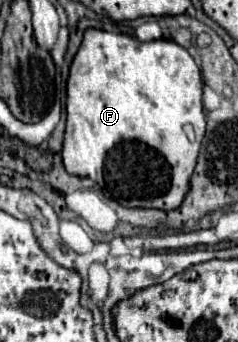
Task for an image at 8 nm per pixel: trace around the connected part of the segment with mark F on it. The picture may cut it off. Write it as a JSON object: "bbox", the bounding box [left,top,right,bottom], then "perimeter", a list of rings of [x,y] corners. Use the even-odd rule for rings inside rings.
{"bbox":[62,29,206,211],"perimeter":[[[86,29],[84,33],[84,41],[78,49],[78,53],[72,59],[70,65],[70,75],[68,75],[68,85],[66,85],[66,113],[68,113],[68,121],[66,121],[66,135],[64,135],[64,149],[62,149],[62,161],[64,167],[70,175],[76,177],[90,177],[94,179],[100,189],[104,191],[106,197],[116,199],[120,205],[124,207],[148,207],[148,209],[162,209],[162,211],[170,211],[180,207],[184,195],[190,189],[190,175],[196,167],[196,157],[198,157],[198,149],[206,131],[206,117],[204,117],[204,109],[202,109],[202,75],[200,75],[200,67],[196,65],[194,57],[180,47],[174,41],[166,41],[166,39],[158,39],[158,41],[136,41],[132,35],[122,35],[122,33],[108,33],[108,31],[100,31],[100,29]],[[184,123],[192,123],[194,131],[196,131],[196,139],[190,141],[184,133]]]}

